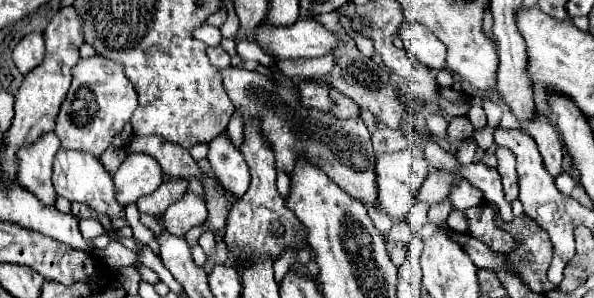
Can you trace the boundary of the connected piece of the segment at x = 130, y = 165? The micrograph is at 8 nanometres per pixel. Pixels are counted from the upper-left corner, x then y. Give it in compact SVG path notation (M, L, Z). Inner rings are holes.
M128 154L118 172L112 176L120 204L136 202L140 196L154 192L162 184L162 166L150 154Z

